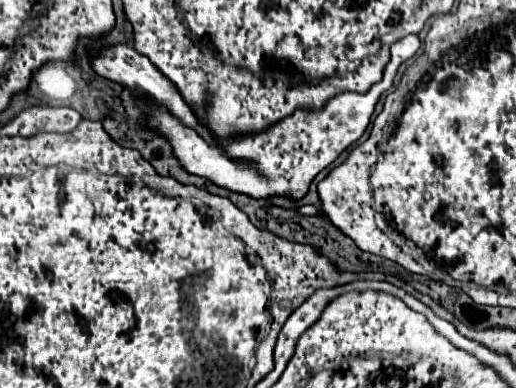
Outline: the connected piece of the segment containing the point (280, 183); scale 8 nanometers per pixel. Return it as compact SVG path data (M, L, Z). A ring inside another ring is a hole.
M410 34L410 36L400 38L390 48L392 58L384 70L382 82L374 84L370 88L370 92L338 94L320 112L298 110L298 114L284 118L282 122L270 126L268 130L264 130L260 134L244 136L244 138L238 138L236 142L224 142L224 150L216 150L216 148L208 146L198 132L180 124L178 118L174 118L162 106L148 104L148 102L142 102L140 106L148 114L148 126L152 130L156 130L160 136L166 136L168 140L172 140L176 158L180 158L180 164L190 174L204 176L204 178L216 182L218 186L224 186L232 192L248 194L252 198L268 198L268 196L276 196L276 194L282 194L282 196L288 194L292 198L302 198L308 192L312 178L320 170L324 170L328 164L332 164L340 156L340 152L344 152L350 144L354 144L364 134L364 130L370 124L370 116L374 112L374 106L376 106L380 94L392 88L398 66L402 62L406 62L408 58L412 58L418 52L418 48L420 48L418 36Z

